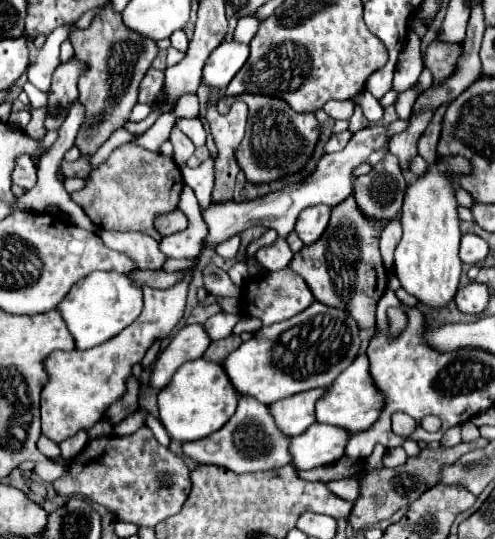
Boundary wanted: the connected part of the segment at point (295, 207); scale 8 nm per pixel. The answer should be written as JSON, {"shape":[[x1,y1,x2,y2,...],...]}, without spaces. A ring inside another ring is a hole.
{"shape":[[396,120,388,126,366,126,362,130,358,130,352,140,348,142,348,146,342,150,342,152,334,152,334,154,328,154,328,156,322,156,314,168,314,172,310,172,304,180,298,180,298,182,292,182,288,184,286,188,278,190,278,192,270,192,262,198,256,198,252,202,234,202,234,200,228,200,228,202,212,202,206,210,204,210,204,220,208,222,208,242,206,246,210,244,220,244,228,238,232,238,234,234,240,234,242,230,250,228,250,226,268,226,268,228,276,228,278,230,278,236,286,238,292,230,294,230,294,224,296,224,296,218,298,214,308,208,308,206,314,206,314,204,326,204,326,206,336,206,340,202,344,202,344,198,348,198,348,194,352,194,352,184,354,184,354,178,352,178,352,170,364,162,364,158,368,158,372,152,380,150,384,146,384,142,390,140,390,136,398,134,404,130,404,126,408,126,406,120]]}

